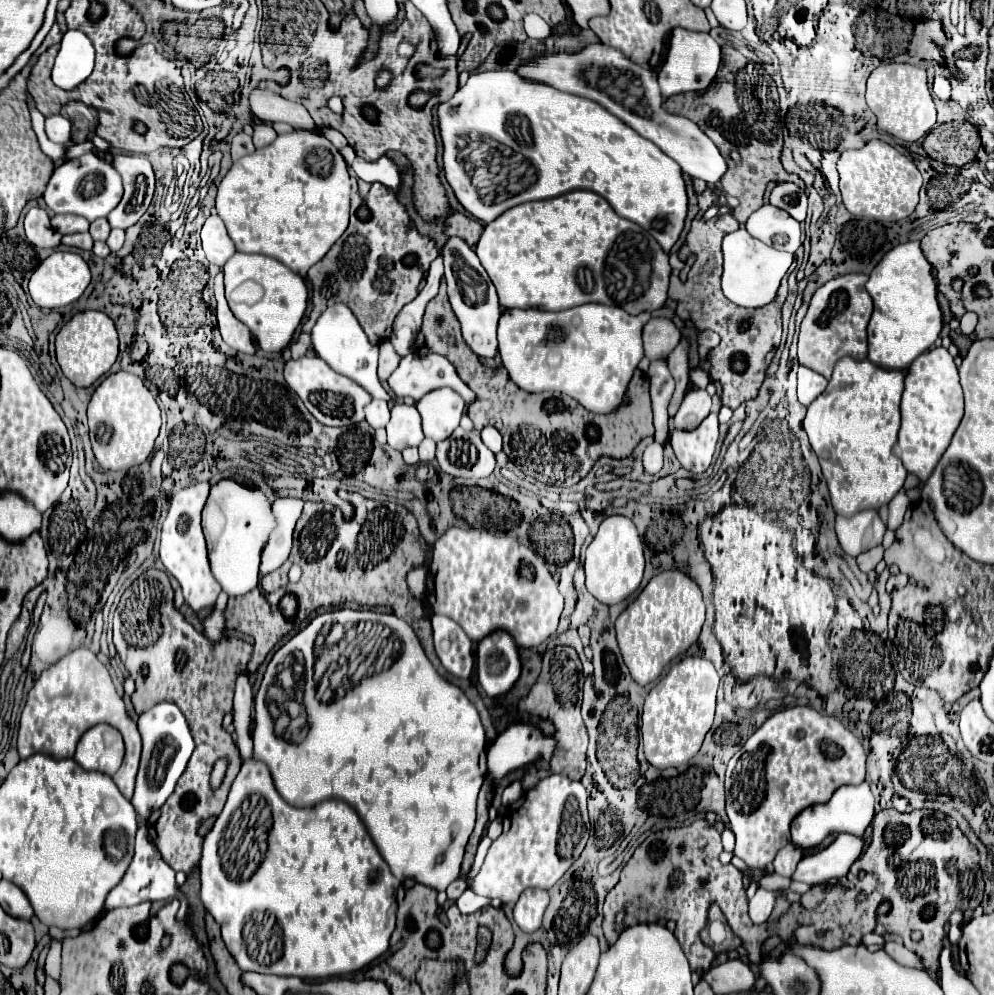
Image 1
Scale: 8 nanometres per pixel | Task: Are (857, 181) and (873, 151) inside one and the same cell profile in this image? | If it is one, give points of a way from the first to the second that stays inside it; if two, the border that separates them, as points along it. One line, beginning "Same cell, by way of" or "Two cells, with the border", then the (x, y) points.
Same cell, by way of (865, 161)

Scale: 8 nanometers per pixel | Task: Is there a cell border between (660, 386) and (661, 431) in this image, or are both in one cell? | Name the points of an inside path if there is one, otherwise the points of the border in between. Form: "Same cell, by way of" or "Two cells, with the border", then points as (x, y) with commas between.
Same cell, by way of (659, 408)

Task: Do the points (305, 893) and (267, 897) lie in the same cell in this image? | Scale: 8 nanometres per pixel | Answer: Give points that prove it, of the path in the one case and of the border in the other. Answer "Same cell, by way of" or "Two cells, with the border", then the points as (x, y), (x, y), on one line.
Same cell, by way of (286, 897)

